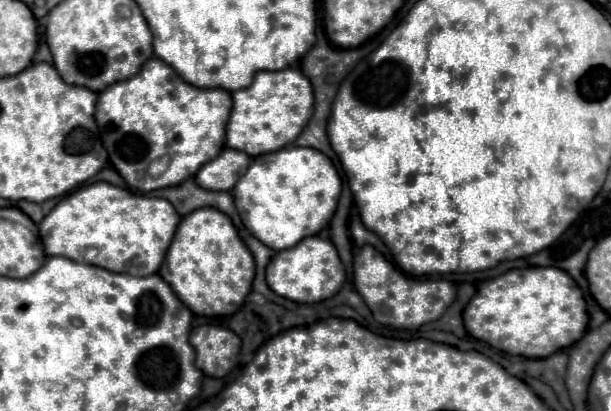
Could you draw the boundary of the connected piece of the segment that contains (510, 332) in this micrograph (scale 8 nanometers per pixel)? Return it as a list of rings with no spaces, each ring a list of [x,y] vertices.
[[[548,268],[510,270],[484,282],[464,308],[466,332],[502,352],[524,358],[548,358],[582,338],[588,324],[586,302],[578,284],[564,272]]]

